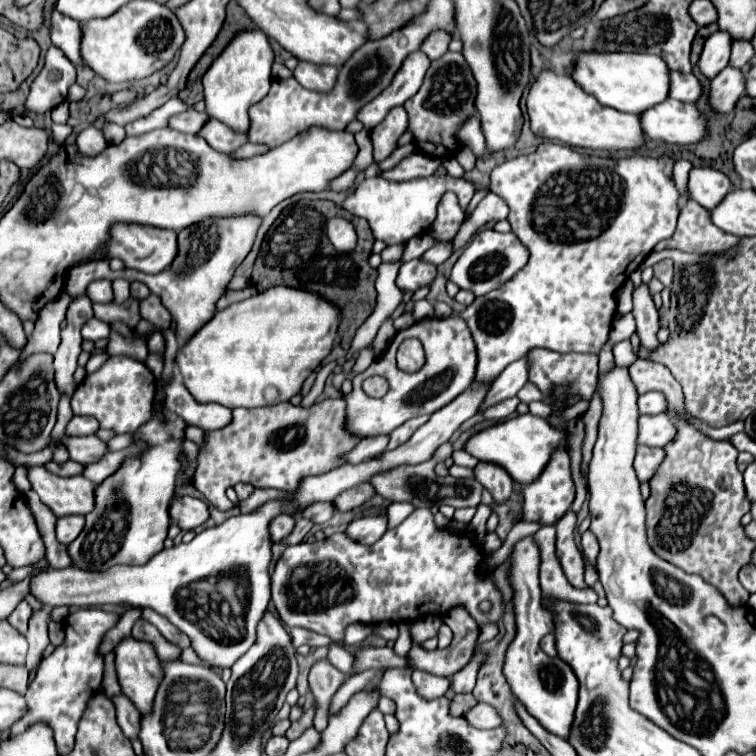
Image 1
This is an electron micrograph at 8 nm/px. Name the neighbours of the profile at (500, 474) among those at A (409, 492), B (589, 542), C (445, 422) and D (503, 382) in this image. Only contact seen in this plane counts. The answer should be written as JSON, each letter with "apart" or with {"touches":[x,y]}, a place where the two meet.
{"A":{"touches":[480,482]},"B":"apart","C":"apart","D":"apart"}

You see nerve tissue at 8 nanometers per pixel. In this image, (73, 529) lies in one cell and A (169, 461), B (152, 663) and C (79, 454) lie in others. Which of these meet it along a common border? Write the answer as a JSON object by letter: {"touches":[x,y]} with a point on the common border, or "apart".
{"A":{"touches":[79,532]},"B":"apart","C":"apart"}

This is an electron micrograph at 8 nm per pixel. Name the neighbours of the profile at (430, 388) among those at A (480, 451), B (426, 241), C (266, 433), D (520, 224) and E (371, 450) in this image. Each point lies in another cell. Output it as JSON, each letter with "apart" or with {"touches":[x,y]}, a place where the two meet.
{"A":"apart","B":"apart","C":{"touches":[344,421]},"D":{"touches":[471,337]},"E":{"touches":[373,435]}}

